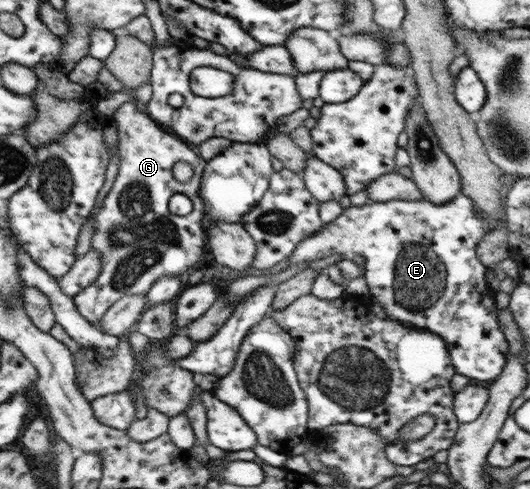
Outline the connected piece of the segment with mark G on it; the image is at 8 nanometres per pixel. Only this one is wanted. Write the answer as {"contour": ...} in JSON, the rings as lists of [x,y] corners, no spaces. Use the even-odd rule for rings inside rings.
{"contour":[[[125,102],[120,105],[114,113],[118,128],[117,143],[120,164],[118,176],[108,195],[106,195],[102,208],[96,214],[96,225],[98,230],[92,238],[92,248],[101,255],[102,269],[96,281],[85,290],[77,293],[73,298],[76,309],[82,317],[85,317],[90,324],[100,329],[108,309],[112,307],[121,297],[130,294],[146,294],[159,277],[179,277],[188,271],[190,267],[200,261],[204,253],[204,231],[202,231],[202,213],[205,213],[203,199],[200,197],[200,185],[203,184],[204,165],[206,161],[200,159],[186,143],[178,136],[170,135],[170,132],[162,131],[156,121],[140,111],[136,111],[136,105]],[[177,161],[185,161],[194,167],[194,177],[188,183],[178,183],[172,175],[173,165]],[[183,194],[190,198],[193,203],[193,210],[184,217],[175,217],[168,210],[168,201],[173,195]]]}

